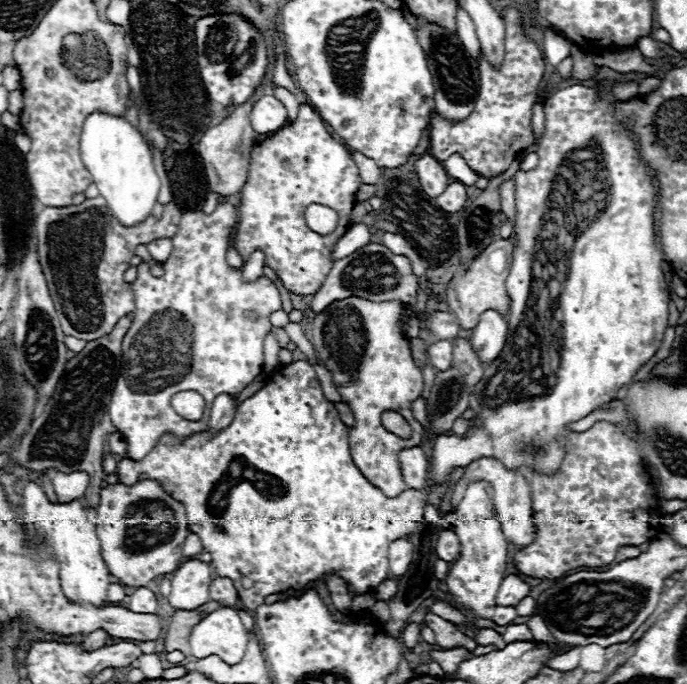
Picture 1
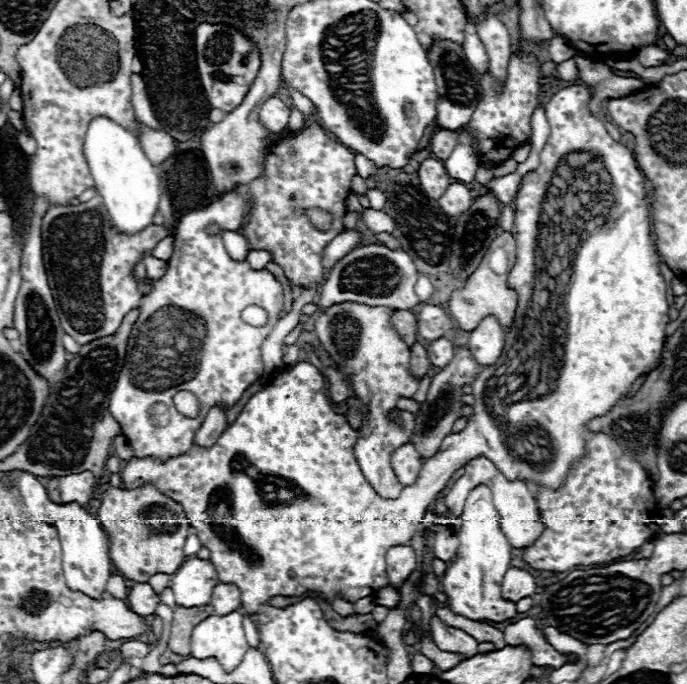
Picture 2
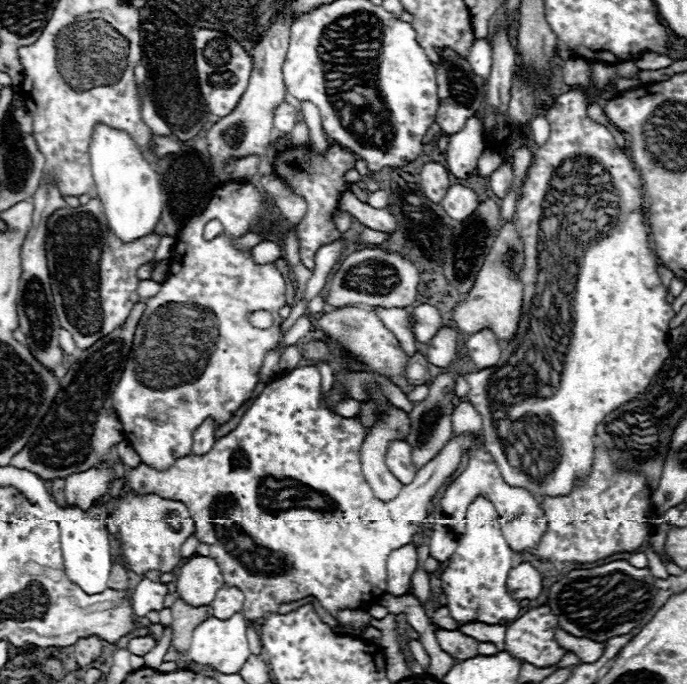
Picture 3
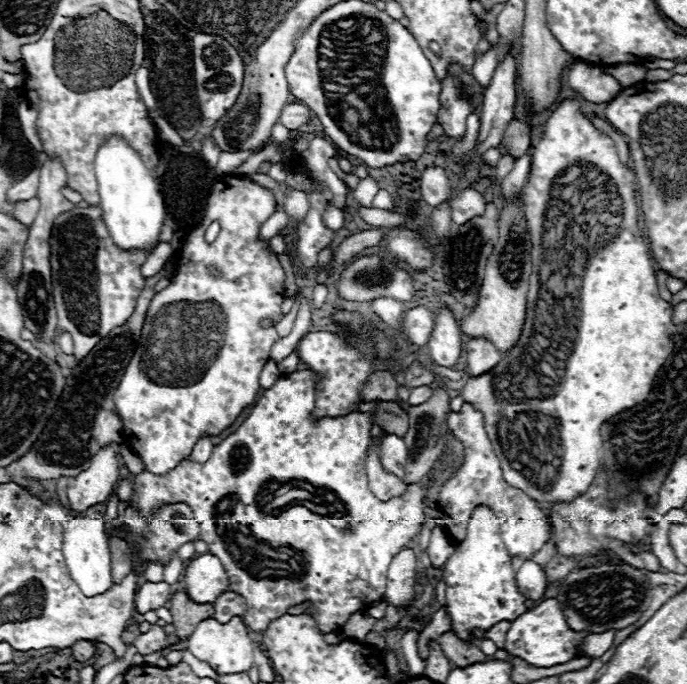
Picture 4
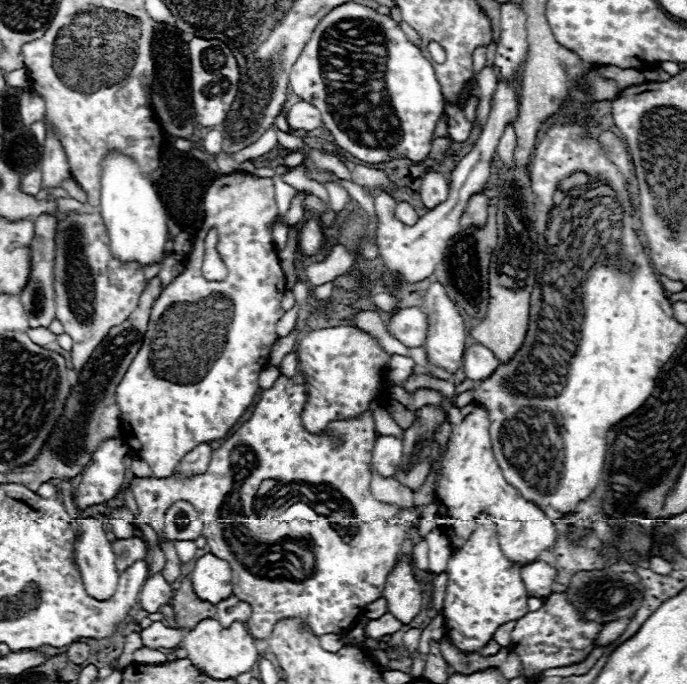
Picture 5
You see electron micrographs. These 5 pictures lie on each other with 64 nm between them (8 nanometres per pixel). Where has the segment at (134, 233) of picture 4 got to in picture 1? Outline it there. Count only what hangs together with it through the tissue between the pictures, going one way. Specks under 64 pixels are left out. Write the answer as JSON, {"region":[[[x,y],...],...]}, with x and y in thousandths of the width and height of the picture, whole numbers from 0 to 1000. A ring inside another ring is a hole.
{"region":[[[148,164],[131,167],[119,187],[116,225],[137,269],[143,272],[146,287],[154,292],[154,301],[178,330],[198,330],[221,313],[230,292],[233,263],[215,211],[189,178]]]}

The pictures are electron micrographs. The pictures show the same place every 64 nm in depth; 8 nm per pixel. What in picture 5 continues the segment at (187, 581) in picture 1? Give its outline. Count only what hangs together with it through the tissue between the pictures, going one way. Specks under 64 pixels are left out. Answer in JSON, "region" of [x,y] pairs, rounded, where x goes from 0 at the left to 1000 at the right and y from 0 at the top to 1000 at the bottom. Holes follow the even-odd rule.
{"region":[[[300,810],[285,819],[277,836],[282,865],[291,877],[317,883],[338,871],[338,833],[335,825],[311,810]]]}

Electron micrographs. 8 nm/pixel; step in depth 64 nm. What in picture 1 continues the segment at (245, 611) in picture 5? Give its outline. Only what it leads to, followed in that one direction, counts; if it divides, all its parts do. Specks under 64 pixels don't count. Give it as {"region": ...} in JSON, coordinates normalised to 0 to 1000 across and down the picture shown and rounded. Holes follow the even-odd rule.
{"region":[[[311,845],[311,851],[306,854],[306,874],[323,889],[341,889],[346,883],[346,863],[332,845]]]}

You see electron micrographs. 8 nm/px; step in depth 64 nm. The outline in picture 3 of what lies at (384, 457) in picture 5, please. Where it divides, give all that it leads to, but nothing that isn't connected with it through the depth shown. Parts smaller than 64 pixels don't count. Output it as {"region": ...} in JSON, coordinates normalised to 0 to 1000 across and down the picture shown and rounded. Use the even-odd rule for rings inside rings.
{"region":[[[588,643],[568,646],[562,658],[562,681],[585,708],[597,708],[603,702],[603,681],[597,670],[600,670],[600,658],[594,646]]]}

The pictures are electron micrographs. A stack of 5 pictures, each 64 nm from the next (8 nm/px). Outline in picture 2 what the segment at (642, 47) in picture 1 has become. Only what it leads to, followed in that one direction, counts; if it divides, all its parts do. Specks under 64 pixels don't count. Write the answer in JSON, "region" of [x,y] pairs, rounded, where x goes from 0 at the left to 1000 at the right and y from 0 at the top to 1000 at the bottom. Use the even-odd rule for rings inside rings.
{"region":[[[940,67],[940,70],[929,73],[926,82],[929,82],[932,94],[940,96],[940,99],[943,96],[964,96],[964,94],[972,91],[972,79],[958,67]]]}

